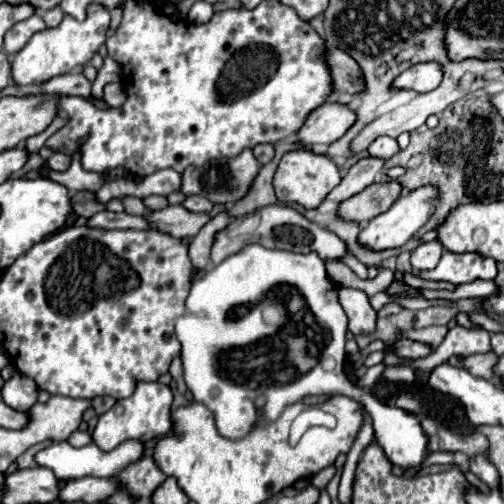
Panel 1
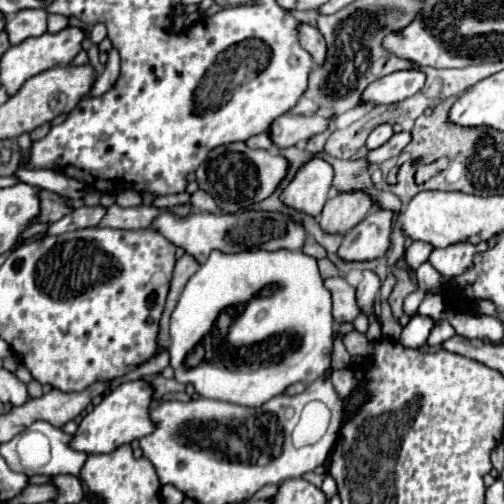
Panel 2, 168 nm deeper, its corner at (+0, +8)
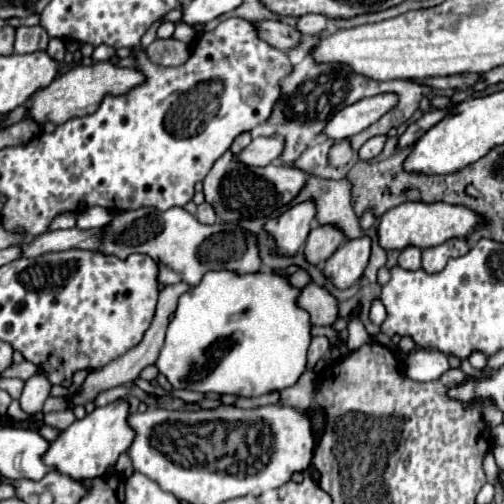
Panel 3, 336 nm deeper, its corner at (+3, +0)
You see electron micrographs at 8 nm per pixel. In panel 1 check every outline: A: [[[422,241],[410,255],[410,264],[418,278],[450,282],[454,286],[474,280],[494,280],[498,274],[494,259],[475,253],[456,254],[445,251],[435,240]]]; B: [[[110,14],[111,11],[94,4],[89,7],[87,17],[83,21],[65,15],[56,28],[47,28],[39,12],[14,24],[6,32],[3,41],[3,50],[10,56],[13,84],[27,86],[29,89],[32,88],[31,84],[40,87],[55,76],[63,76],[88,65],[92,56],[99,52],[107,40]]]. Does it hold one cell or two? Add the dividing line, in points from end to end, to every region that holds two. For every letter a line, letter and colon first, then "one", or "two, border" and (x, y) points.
A: two, border (444, 250), (432, 269), (416, 270), (414, 272)
B: two, border (46, 29), (38, 31), (15, 54), (10, 56)

